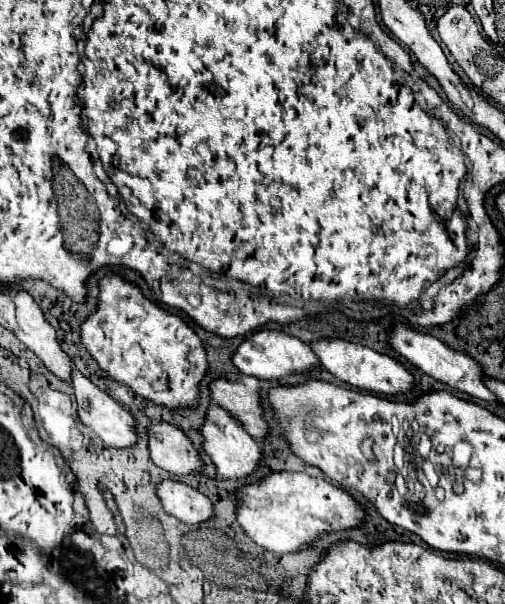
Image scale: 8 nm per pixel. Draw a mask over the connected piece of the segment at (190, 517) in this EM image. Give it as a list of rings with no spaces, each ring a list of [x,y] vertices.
[[[170,478],[162,480],[156,484],[156,496],[164,512],[176,516],[186,524],[196,526],[212,518],[212,502],[184,482],[170,480]]]

